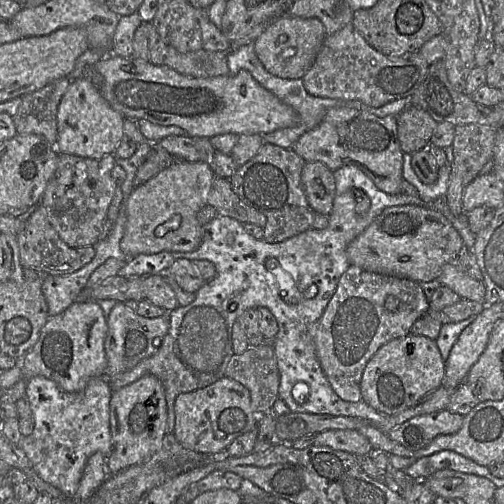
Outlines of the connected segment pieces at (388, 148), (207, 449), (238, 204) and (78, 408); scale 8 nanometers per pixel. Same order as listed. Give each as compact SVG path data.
M330 108L319 125L304 133L292 150L306 162L322 162L332 171L356 164L378 189L388 194L399 194L403 180L404 152L398 140L397 119L395 115L378 117L355 108Z
M225 376L206 387L179 394L175 399L174 411L175 438L186 449L202 454L226 451L235 438L257 427L259 417L252 409L249 390Z
M215 177L206 205L212 206L218 216L227 216L242 224L252 223L264 228L267 222L264 214L240 199L227 178Z
M34 376L27 381L24 397L28 400L31 410L33 412L34 429L30 435L22 437L19 446L21 447L21 449L24 450L25 454L31 461L32 468L35 470L35 472L45 482L58 488L61 491L63 497L74 500L74 496L82 478L85 465L90 456L92 456L96 452L101 452L105 456L108 456L108 454L112 450L112 438L109 422L109 404L111 400L111 394L112 391L108 385L107 378L105 377L96 377L90 379L86 387L79 392L65 392L53 380L50 380L43 376Z

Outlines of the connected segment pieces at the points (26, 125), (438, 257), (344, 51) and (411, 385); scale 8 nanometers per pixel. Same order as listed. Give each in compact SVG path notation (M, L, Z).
M62 78L22 96L18 111L12 116L17 134L40 135L55 146L57 108L69 84L69 79Z
M430 204L390 206L347 247L351 265L363 270L420 283L437 279L442 267L454 262L464 246L452 223Z
M350 22L326 36L314 64L303 76L303 84L313 96L356 100L368 107L379 108L395 100L410 99L428 68L429 64L420 51L401 56L384 55L372 47Z
M408 333L382 345L368 361L361 378L362 401L380 413L399 413L440 387L446 372L436 340Z

